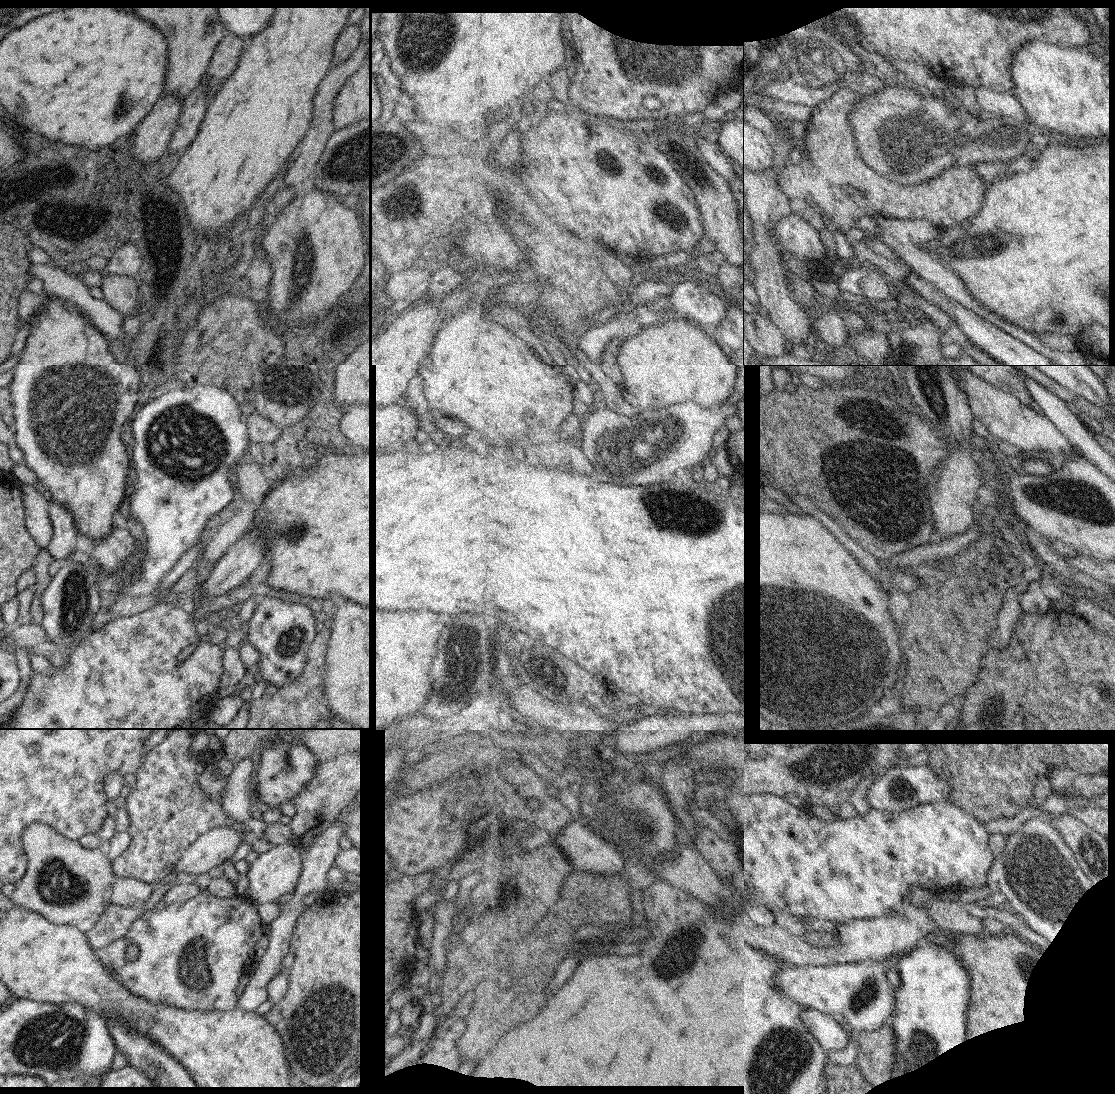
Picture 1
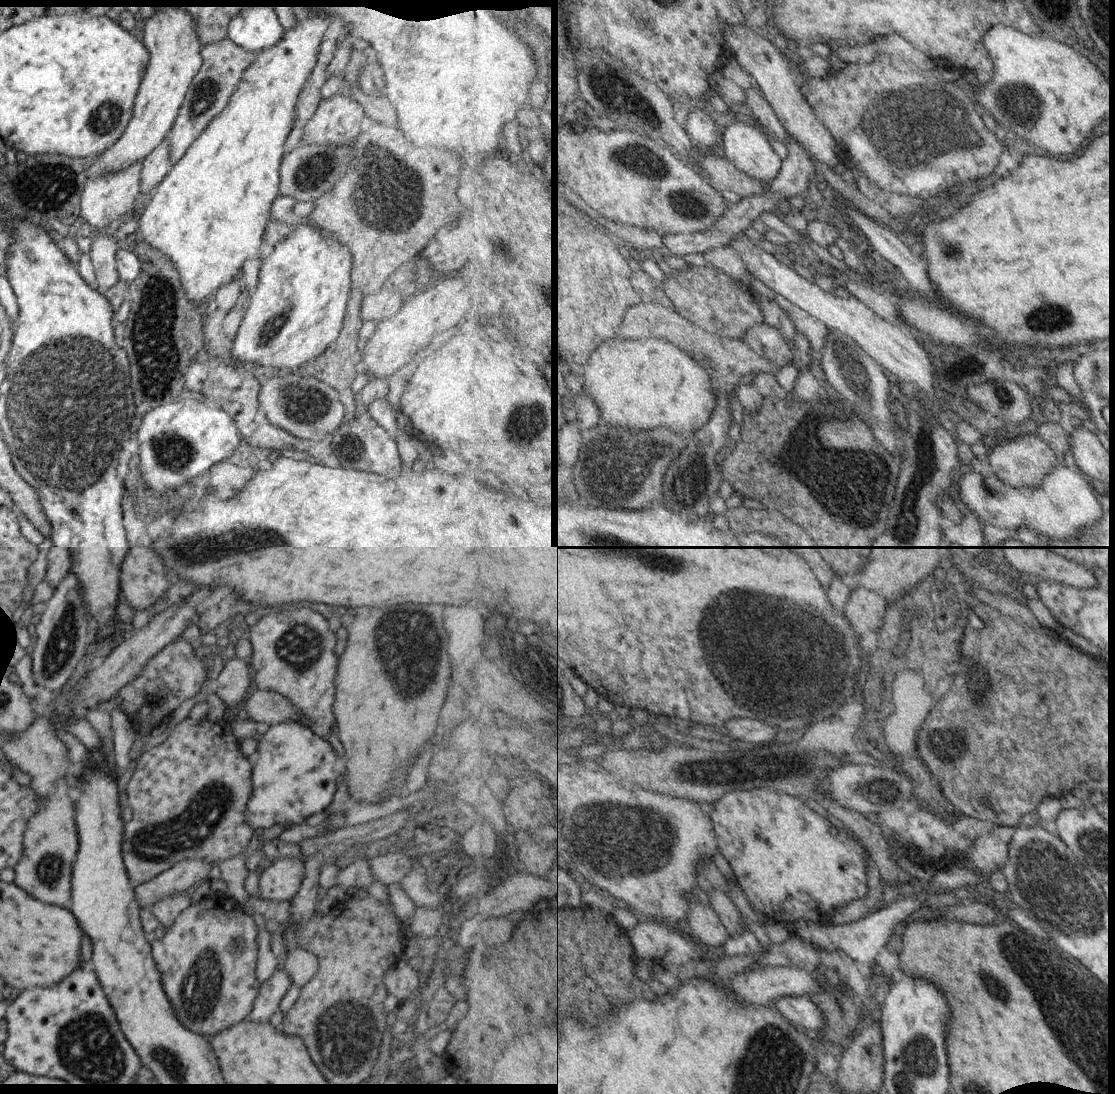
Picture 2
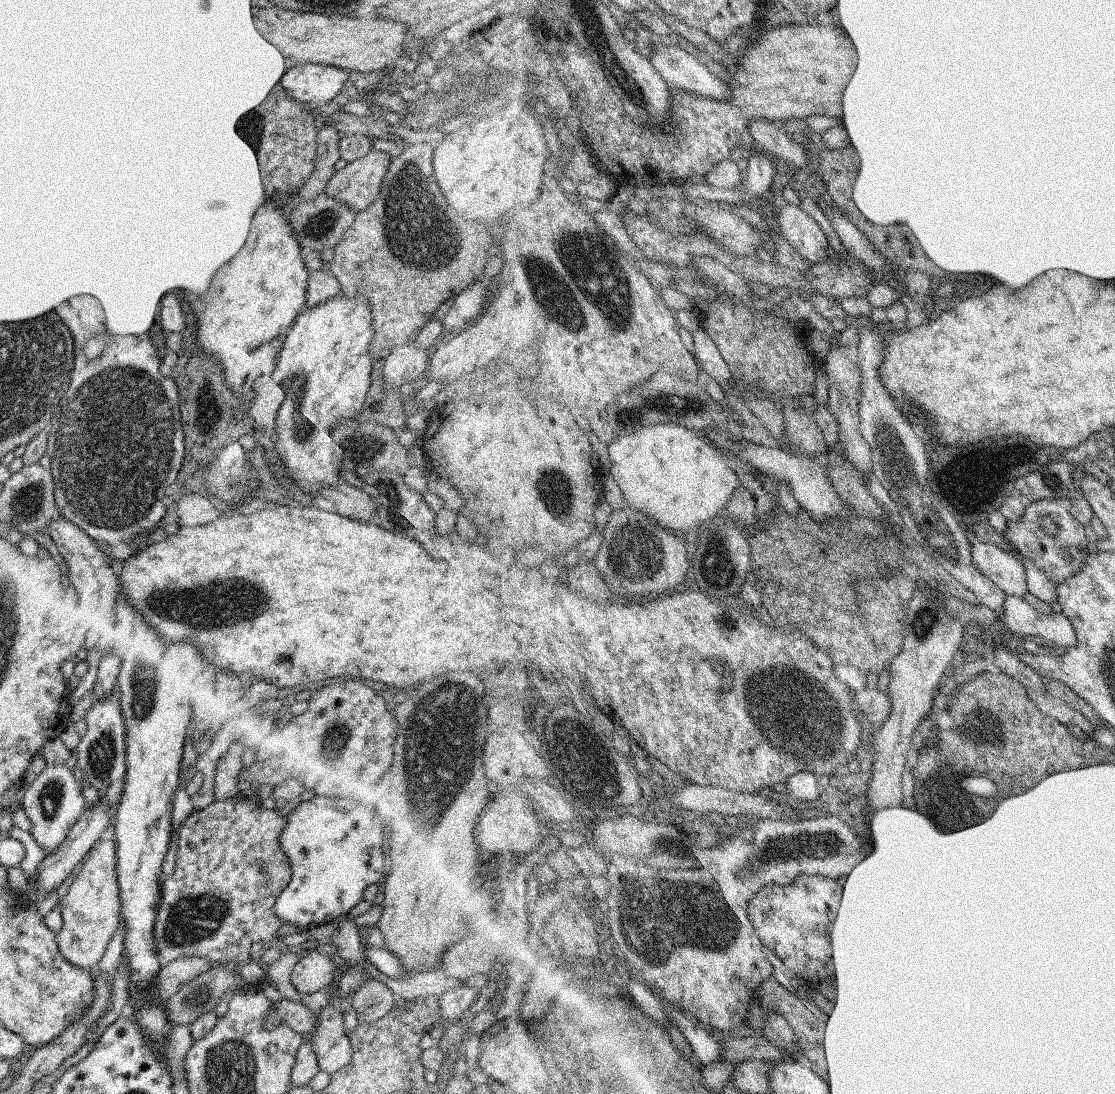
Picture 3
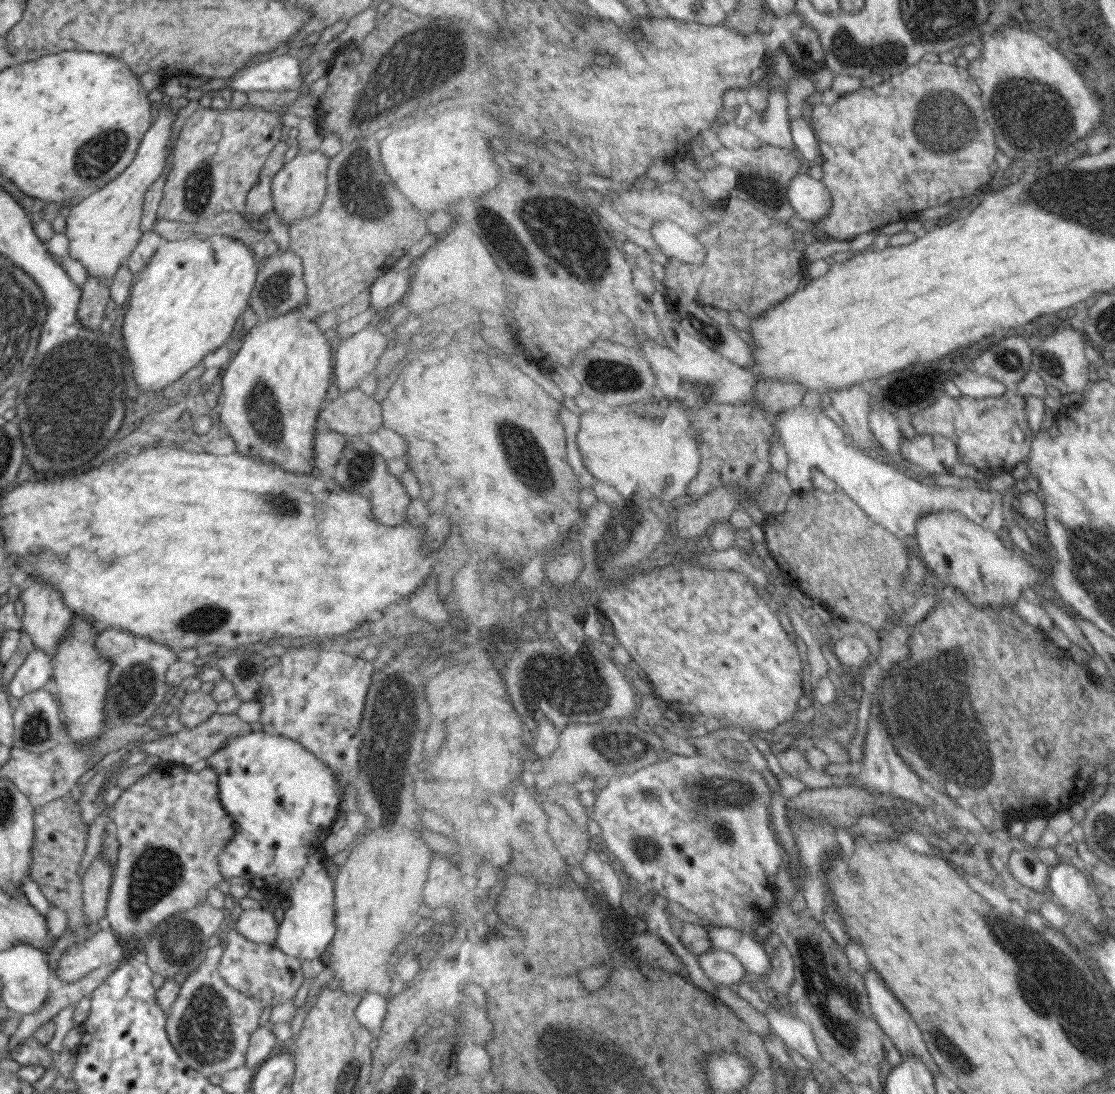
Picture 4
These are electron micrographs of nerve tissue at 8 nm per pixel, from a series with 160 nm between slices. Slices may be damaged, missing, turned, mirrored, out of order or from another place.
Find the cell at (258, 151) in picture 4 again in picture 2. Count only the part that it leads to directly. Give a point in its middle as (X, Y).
(224, 66)

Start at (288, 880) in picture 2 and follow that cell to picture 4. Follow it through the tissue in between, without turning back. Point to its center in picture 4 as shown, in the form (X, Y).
(259, 926)

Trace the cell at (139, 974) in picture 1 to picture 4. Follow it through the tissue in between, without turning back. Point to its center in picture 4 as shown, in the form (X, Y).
(211, 1027)

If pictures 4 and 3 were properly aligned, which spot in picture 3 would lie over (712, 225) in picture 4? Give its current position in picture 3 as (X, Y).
(727, 247)

